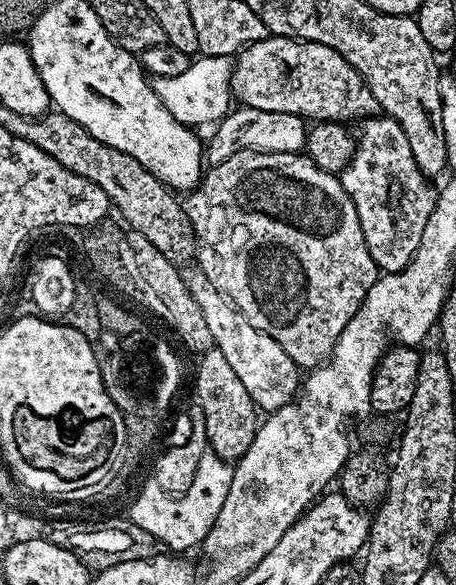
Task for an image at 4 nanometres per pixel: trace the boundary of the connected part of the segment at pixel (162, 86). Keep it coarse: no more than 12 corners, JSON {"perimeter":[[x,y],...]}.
{"perimeter":[[201,56],[153,78],[163,108],[190,128],[231,109],[229,58]]}

